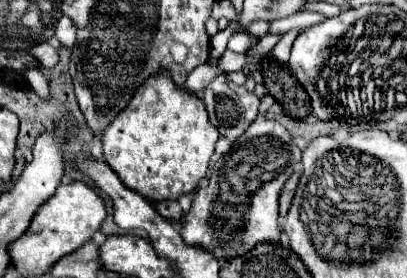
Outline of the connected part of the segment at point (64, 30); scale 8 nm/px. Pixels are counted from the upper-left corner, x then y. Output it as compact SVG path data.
M60 19L54 35L66 49L72 49L76 45L76 25L70 19Z

